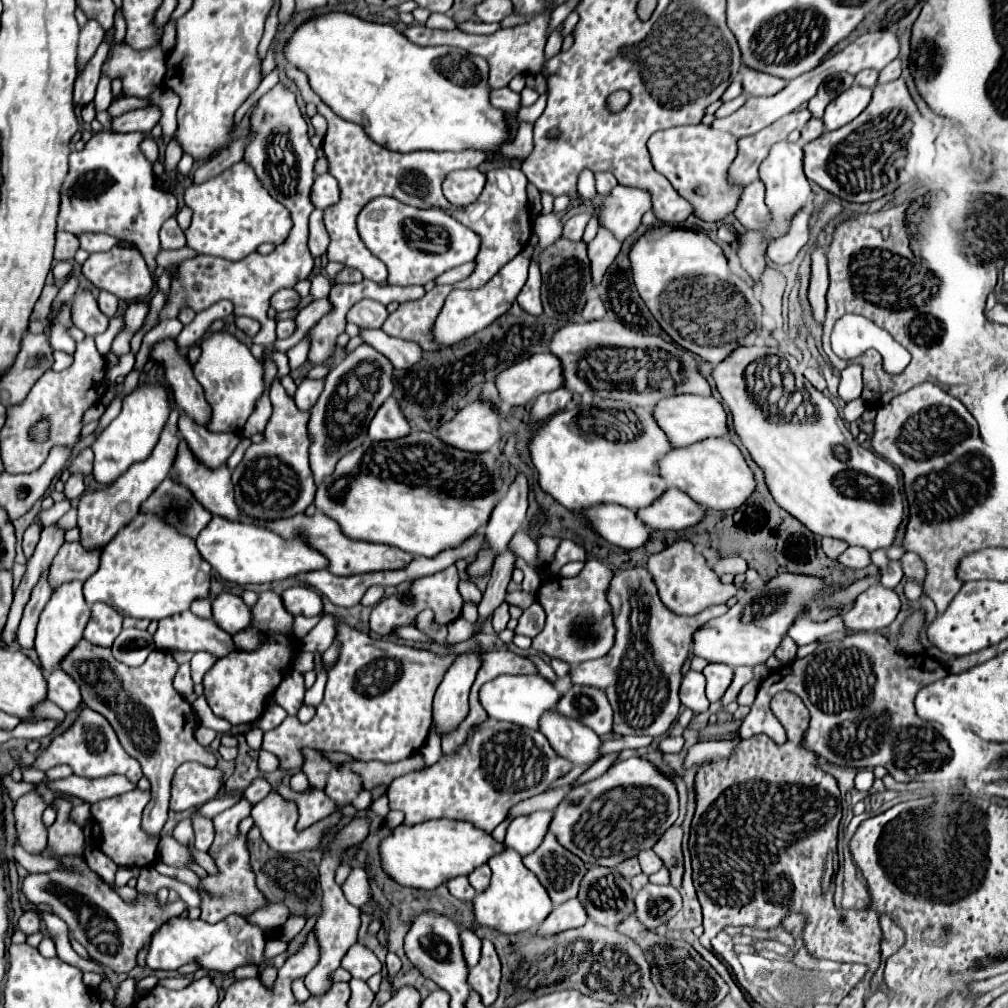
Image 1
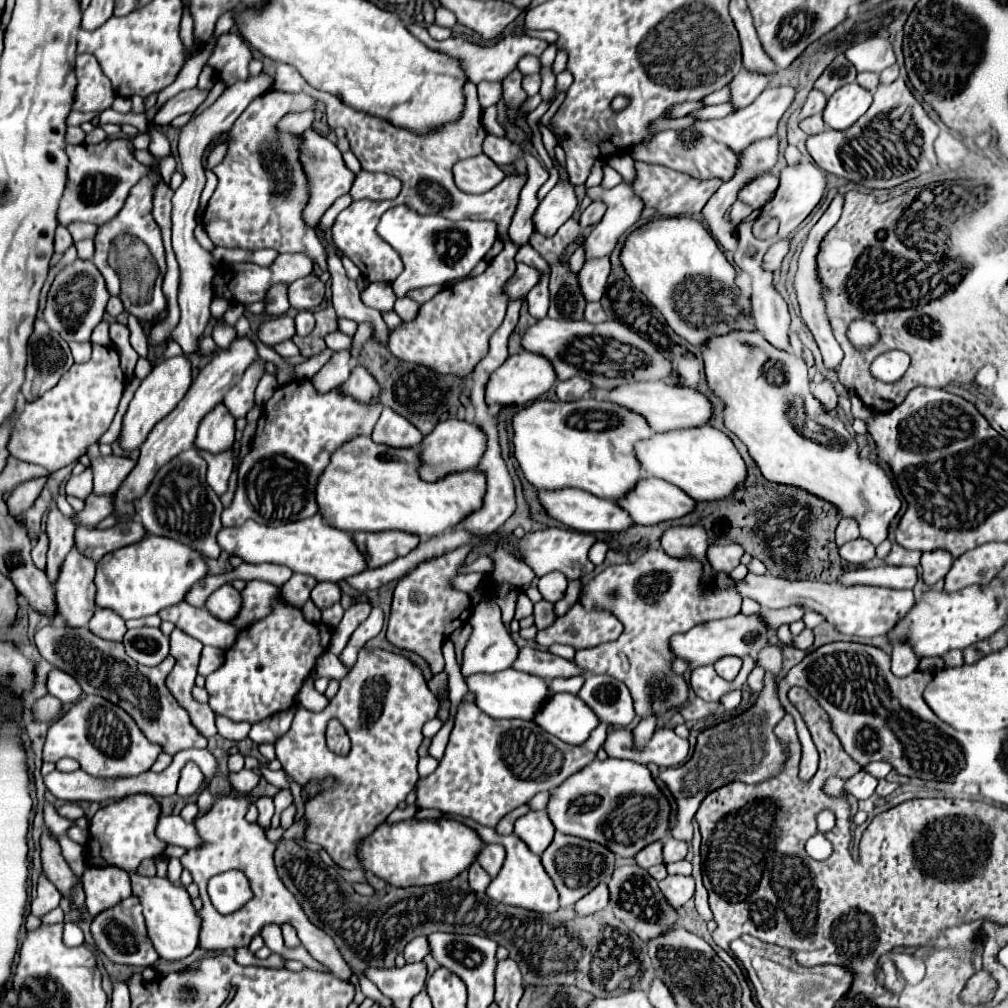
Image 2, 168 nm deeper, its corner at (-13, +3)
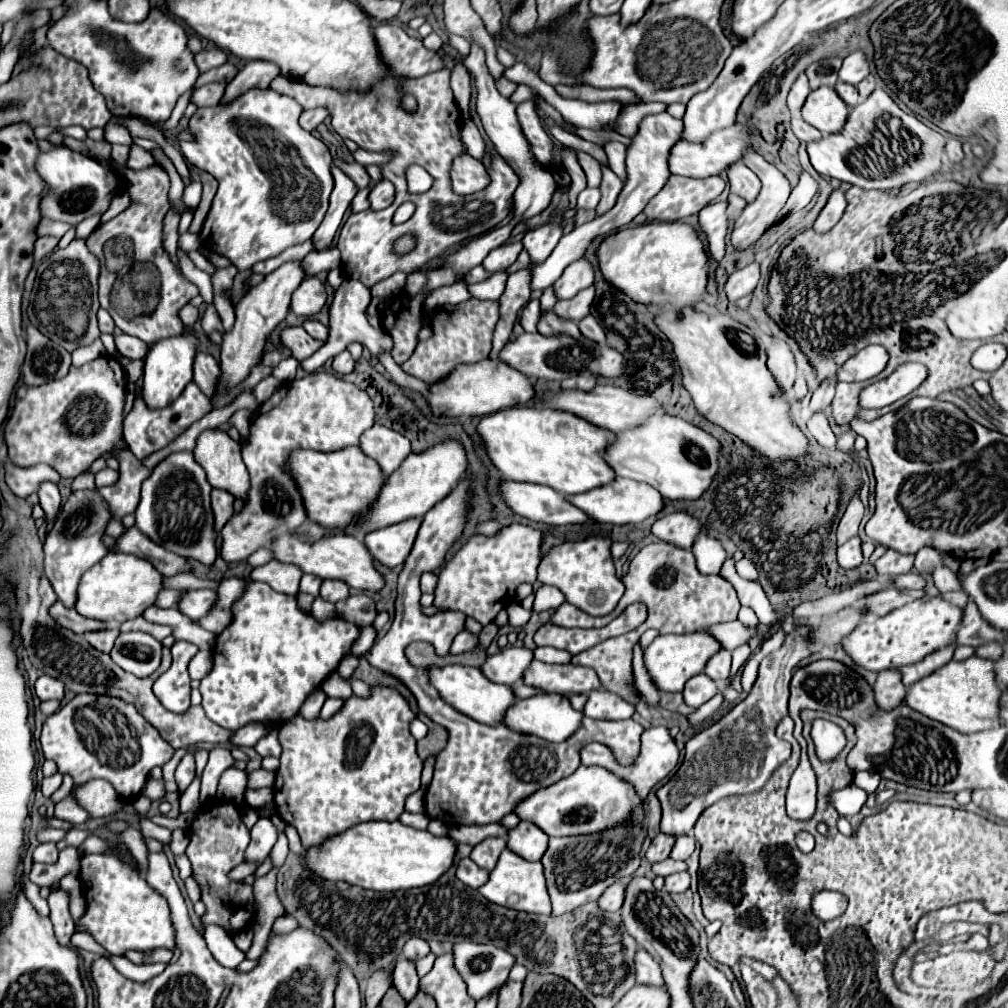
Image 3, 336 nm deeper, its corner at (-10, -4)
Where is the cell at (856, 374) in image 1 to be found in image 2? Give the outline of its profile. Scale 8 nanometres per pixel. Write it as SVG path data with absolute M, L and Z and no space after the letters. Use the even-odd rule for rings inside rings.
M899 350L879 355L872 362L870 370L873 377L886 383L899 380L907 371L910 357Z

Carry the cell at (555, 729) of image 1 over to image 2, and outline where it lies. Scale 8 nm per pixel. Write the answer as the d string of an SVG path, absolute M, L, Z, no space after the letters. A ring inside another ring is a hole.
M553 694L535 720L543 730L573 746L587 742L595 726L599 726L597 714L573 694Z

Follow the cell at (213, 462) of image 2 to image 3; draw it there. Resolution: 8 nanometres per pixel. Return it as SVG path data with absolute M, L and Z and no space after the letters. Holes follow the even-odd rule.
M212 489L212 511L214 511L214 529L222 529L234 513L234 497L222 489Z

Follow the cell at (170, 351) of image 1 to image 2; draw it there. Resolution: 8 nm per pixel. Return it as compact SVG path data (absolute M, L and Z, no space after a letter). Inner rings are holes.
M219 402L199 424L195 446L209 450L209 452L221 452L233 446L235 442L235 418L229 414L223 402Z

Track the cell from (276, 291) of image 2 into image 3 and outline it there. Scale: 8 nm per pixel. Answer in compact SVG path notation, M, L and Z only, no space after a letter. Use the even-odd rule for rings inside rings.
M286 261L282 263L276 271L268 273L262 283L256 287L250 287L246 295L238 301L236 305L236 325L230 333L224 335L222 341L222 353L220 353L220 369L222 369L222 379L220 379L220 389L234 387L246 379L250 369L258 363L266 335L282 323L290 311L290 297L294 289L298 289L298 283L302 283L306 277L306 271L302 267L302 261Z

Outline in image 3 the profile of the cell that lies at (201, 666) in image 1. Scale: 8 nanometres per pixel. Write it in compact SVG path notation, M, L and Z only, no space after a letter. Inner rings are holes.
M198 651L196 657L190 661L190 677L202 679L212 669L212 653L210 651Z

